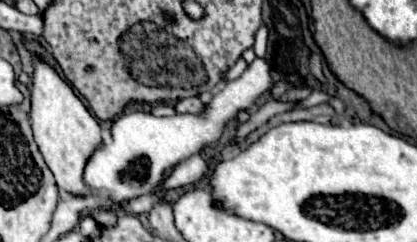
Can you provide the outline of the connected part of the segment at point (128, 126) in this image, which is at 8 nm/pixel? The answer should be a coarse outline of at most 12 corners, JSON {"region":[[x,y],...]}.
{"region":[[255,60],[203,114],[121,114],[85,182],[117,202],[219,140],[267,88]]}

